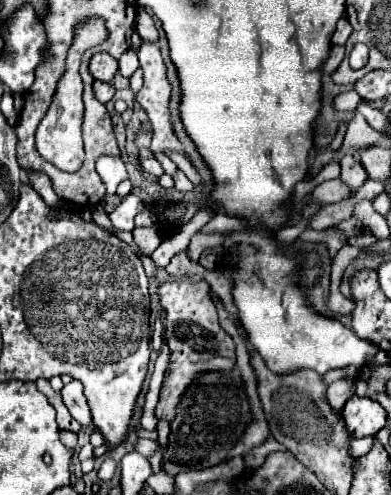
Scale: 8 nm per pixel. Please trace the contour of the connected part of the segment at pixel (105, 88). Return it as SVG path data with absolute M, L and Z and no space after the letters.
M94 82L94 94L96 94L96 98L102 102L102 104L106 104L108 100L112 100L114 98L114 86L110 84L110 82Z

